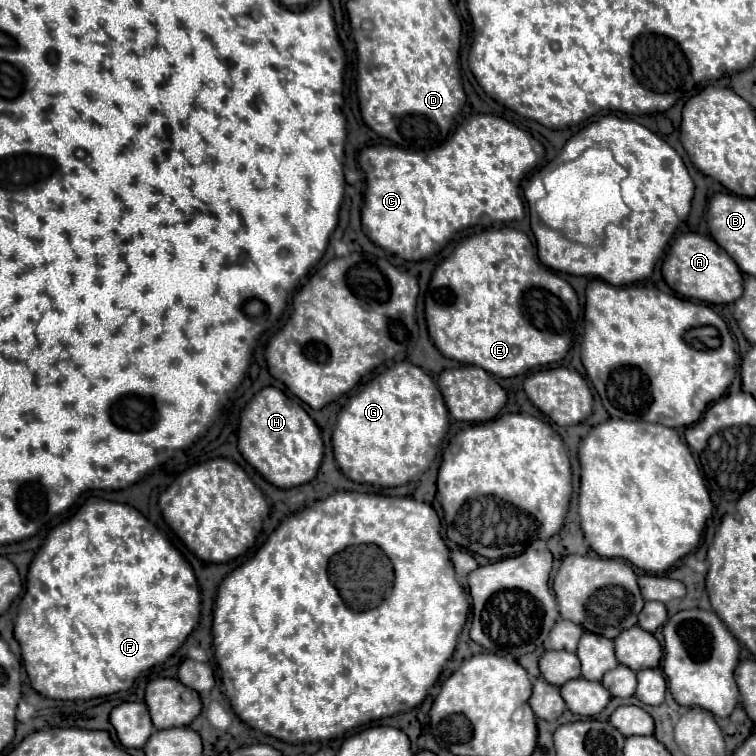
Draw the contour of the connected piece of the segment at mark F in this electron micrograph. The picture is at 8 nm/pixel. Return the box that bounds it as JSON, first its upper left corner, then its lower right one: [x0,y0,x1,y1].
[14,500,200,700]

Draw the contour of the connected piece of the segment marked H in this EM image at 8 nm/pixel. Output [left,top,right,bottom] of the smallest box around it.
[238,388,322,488]

